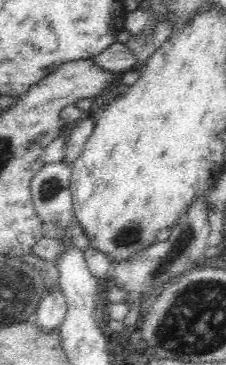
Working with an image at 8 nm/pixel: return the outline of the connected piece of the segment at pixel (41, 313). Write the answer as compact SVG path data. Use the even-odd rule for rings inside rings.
M54 289L52 293L44 294L36 308L37 320L34 322L41 331L52 333L59 331L67 313L67 302L64 293Z

